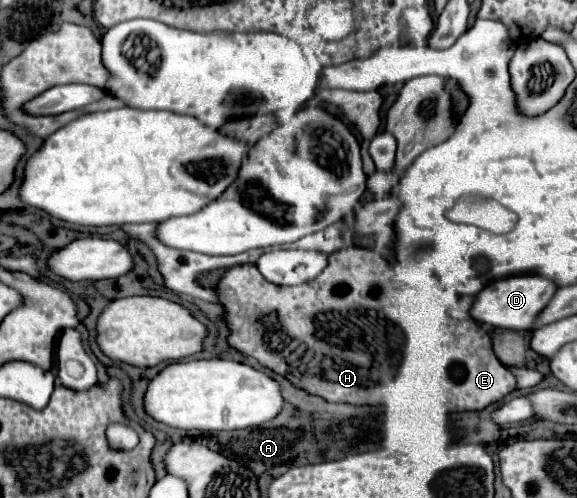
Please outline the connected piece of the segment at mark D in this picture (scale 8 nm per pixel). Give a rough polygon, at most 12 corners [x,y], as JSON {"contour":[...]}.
{"contour":[[544,276],[494,280],[470,316],[510,330],[532,330],[556,294]]}

